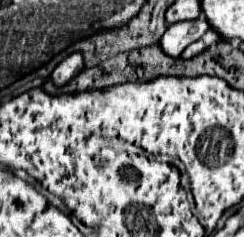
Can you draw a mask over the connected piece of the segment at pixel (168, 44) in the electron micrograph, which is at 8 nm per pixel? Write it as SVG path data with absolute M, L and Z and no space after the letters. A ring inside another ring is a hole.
M195 19L195 21L185 21L185 23L175 23L167 27L163 33L159 45L161 51L169 57L181 57L183 49L191 45L193 41L201 39L201 35L209 29L209 23L205 19Z

